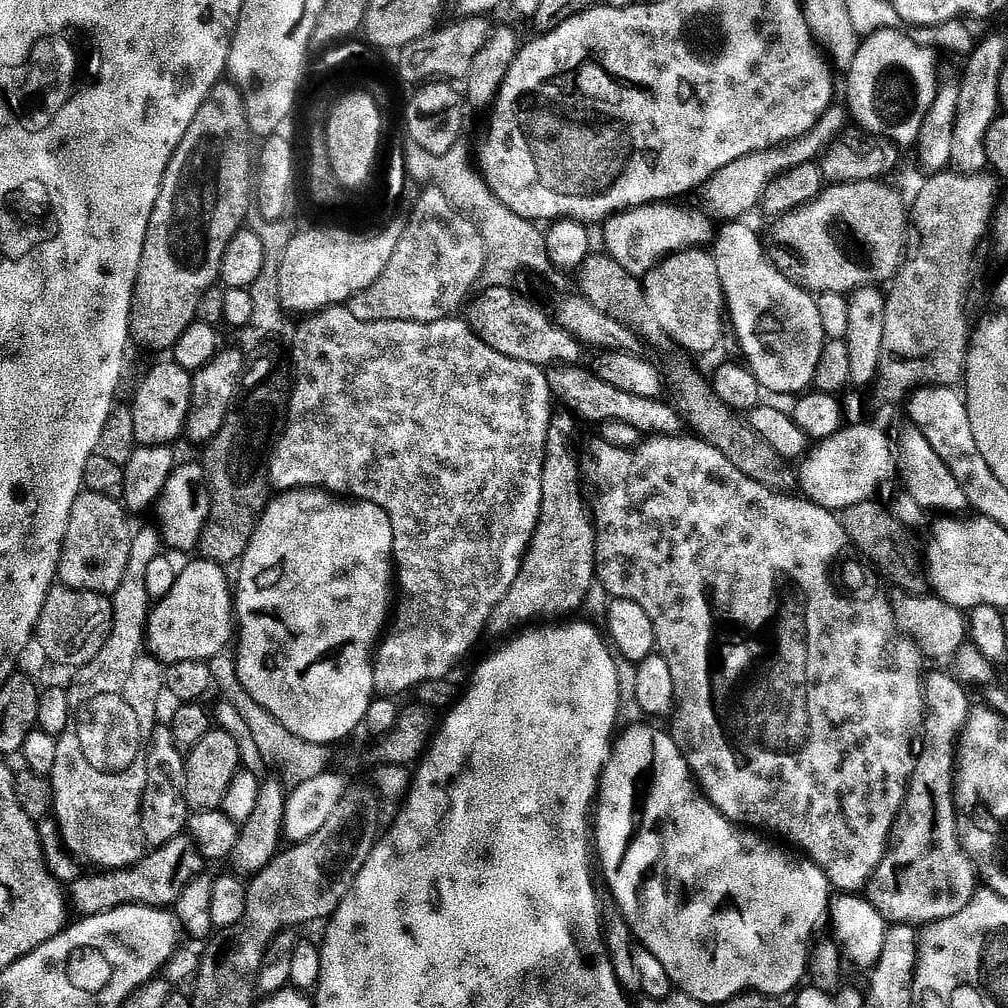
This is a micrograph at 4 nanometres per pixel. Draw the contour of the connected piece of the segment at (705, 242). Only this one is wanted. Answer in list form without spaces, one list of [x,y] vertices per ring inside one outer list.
[[[657,202],[612,217],[602,228],[607,255],[613,256],[627,272],[643,277],[673,254],[711,245],[714,240],[713,221],[707,215],[704,217],[676,206],[672,202]]]

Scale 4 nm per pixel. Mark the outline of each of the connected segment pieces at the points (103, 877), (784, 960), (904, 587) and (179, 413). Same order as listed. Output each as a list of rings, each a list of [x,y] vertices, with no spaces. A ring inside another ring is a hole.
[[[191,839],[172,840],[169,844],[161,846],[157,852],[152,851],[131,868],[117,868],[115,870],[97,871],[97,876],[84,877],[82,880],[76,880],[70,888],[70,904],[73,909],[80,911],[81,917],[97,916],[103,912],[113,912],[116,908],[125,908],[128,905],[139,905],[146,908],[157,908],[168,910],[176,906],[180,896],[190,886],[192,880],[205,871],[206,859],[200,849],[196,847]]]
[[[640,724],[637,728],[628,728],[624,733],[622,732],[619,733],[612,756],[608,760],[608,765],[604,768],[604,774],[600,780],[598,809],[594,814],[594,846],[598,851],[599,865],[601,862],[604,866],[604,874],[608,878],[608,888],[612,891],[613,898],[616,899],[613,900],[615,907],[619,908],[626,918],[626,922],[632,928],[633,937],[643,947],[648,948],[650,954],[654,954],[656,964],[664,967],[665,974],[677,984],[675,987],[679,991],[685,992],[707,1006],[713,1006],[713,1004],[723,1006],[732,999],[745,994],[759,993],[764,997],[777,998],[776,996],[784,996],[787,992],[795,993],[809,975],[809,955],[814,944],[812,935],[815,934],[816,927],[822,922],[825,923],[826,917],[829,915],[830,885],[826,874],[812,860],[801,858],[799,855],[785,850],[779,843],[773,842],[755,831],[745,830],[743,827],[733,824],[731,820],[727,820],[698,787],[692,769],[688,767],[687,756],[665,729],[663,732],[660,728]]]
[[[869,502],[853,508],[845,508],[842,512],[842,523],[859,555],[865,561],[877,564],[904,594],[924,594],[929,591],[928,576],[924,573],[924,564],[912,545],[909,529],[904,527],[883,504]]]
[[[175,362],[160,364],[149,370],[148,377],[136,392],[136,401],[130,404],[137,445],[146,448],[172,446],[179,436],[185,435],[188,416],[192,413],[192,378],[193,373]]]

